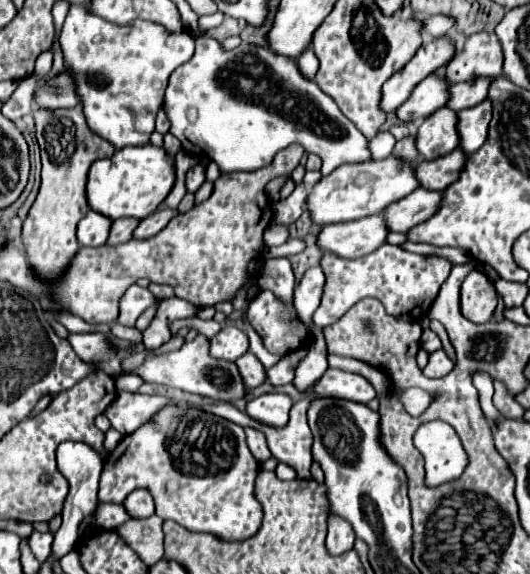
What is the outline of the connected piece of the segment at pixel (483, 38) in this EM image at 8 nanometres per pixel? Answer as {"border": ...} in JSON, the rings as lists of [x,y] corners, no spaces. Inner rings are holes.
{"border":[[[478,33],[464,41],[462,51],[450,61],[446,81],[450,85],[470,81],[474,77],[502,75],[502,49],[494,33]]]}

